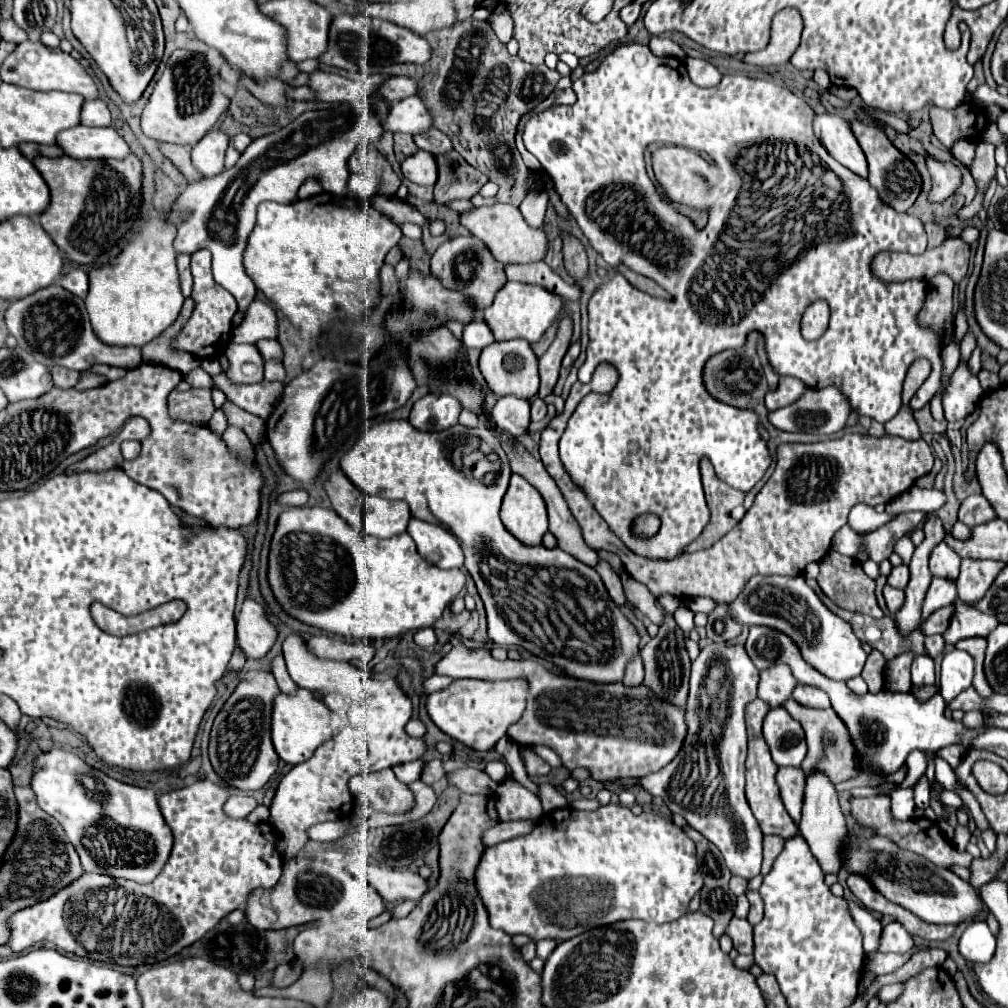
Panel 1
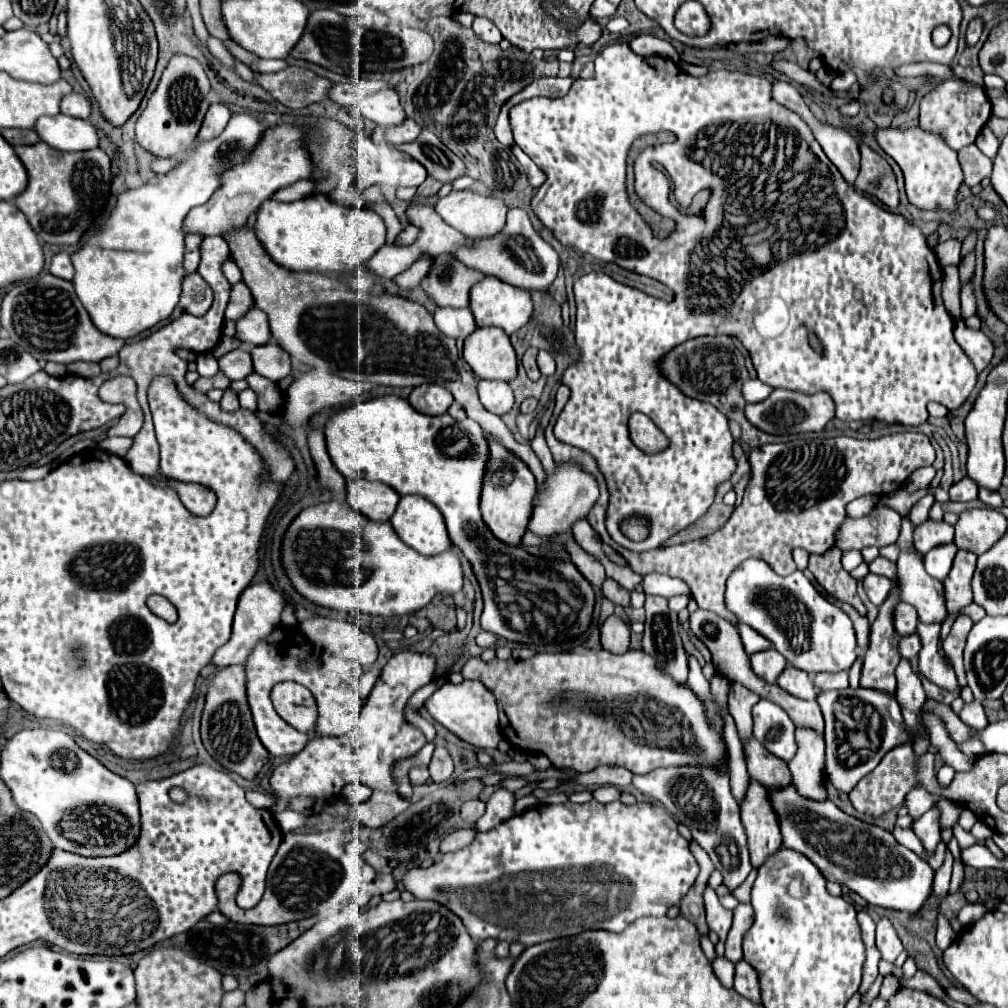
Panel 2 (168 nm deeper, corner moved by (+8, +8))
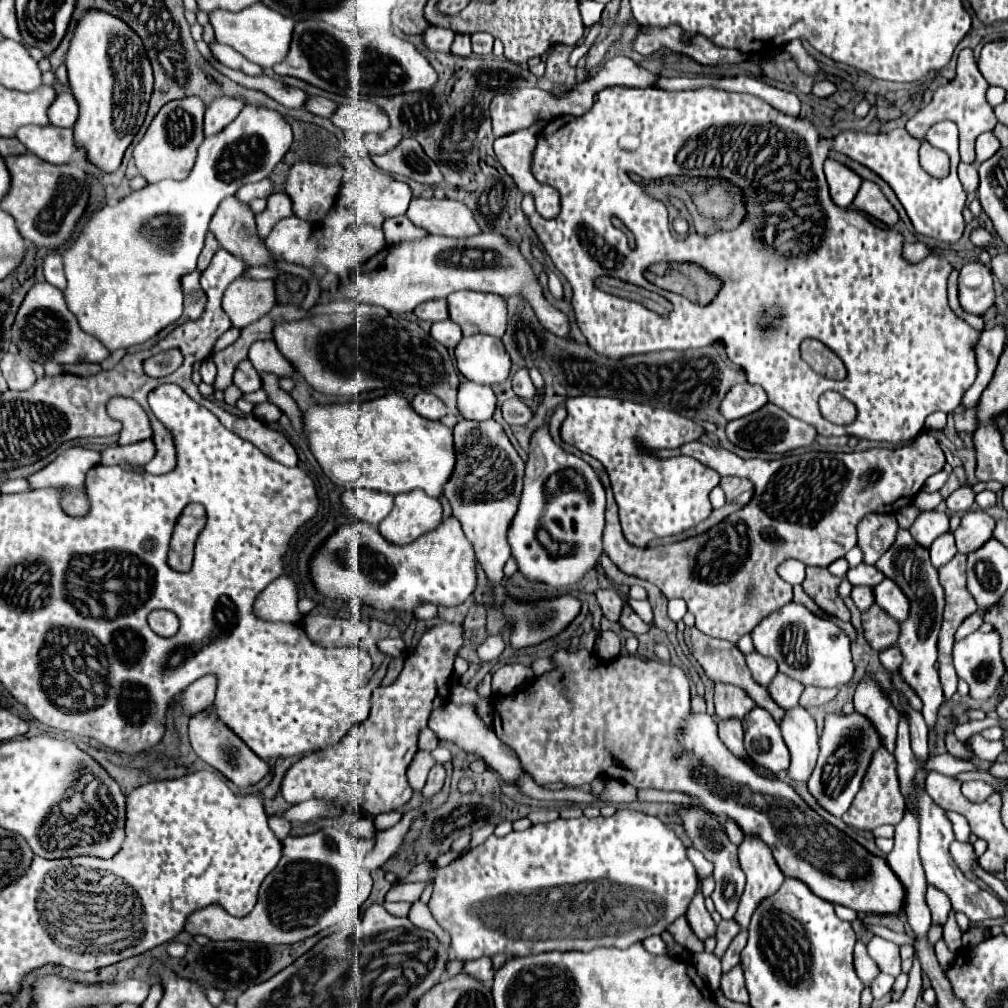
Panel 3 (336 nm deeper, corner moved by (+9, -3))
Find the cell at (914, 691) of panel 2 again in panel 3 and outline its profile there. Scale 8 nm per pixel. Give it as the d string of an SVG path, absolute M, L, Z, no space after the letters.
M901 717L899 721L899 733L897 733L897 747L895 747L895 761L897 761L897 777L899 777L899 787L901 787L901 795L907 801L907 809L913 811L919 819L919 855L921 855L921 863L927 875L927 883L933 885L939 891L945 891L945 895L951 901L951 909L955 913L965 913L969 917L971 923L983 923L987 919L999 919L1005 917L1005 905L991 895L989 891L983 891L975 881L971 881L969 877L965 877L961 873L961 869L957 867L957 863L953 861L953 857L949 855L949 843L955 839L953 837L953 829L951 823L945 817L945 811L939 805L933 805L933 799L929 799L929 795L925 793L925 789L919 789L915 783L915 775L917 771L939 771L939 773L963 773L975 771L975 765L971 761L965 759L957 759L949 753L938 755L921 761L915 757L915 753L911 751L909 745L909 725L907 721Z

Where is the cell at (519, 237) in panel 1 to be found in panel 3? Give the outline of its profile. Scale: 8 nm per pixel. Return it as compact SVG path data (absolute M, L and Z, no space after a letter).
M413 199L405 213L409 221L433 235L473 237L479 235L479 225L473 213L459 201L451 199Z

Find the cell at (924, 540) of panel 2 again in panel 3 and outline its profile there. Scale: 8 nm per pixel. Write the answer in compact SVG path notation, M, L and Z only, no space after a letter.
M935 509L933 511L921 511L909 531L919 545L929 547L939 535L949 531L949 517L941 511L935 511Z

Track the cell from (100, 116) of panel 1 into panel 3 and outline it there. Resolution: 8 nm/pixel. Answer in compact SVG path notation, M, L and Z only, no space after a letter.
M59 93L51 103L47 115L55 127L73 127L79 117L79 105L71 93Z

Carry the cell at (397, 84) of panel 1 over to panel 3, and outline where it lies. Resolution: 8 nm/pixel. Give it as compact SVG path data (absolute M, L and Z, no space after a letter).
M307 97L305 109L319 117L331 117L331 113L337 109L337 103L331 99L325 99L325 97Z

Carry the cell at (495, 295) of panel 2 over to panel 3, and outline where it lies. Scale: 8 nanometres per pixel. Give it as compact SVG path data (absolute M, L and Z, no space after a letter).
M455 291L447 297L447 303L449 319L461 327L463 335L487 333L501 337L507 329L507 305L495 293Z

